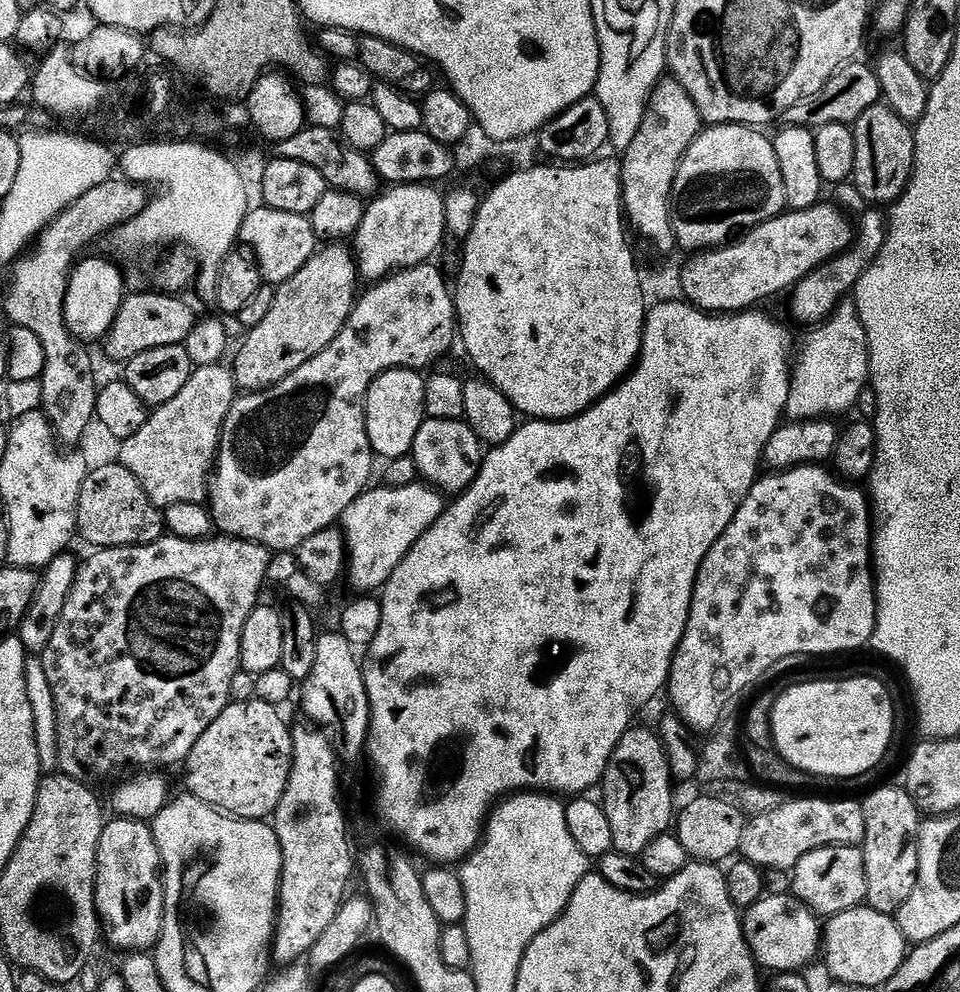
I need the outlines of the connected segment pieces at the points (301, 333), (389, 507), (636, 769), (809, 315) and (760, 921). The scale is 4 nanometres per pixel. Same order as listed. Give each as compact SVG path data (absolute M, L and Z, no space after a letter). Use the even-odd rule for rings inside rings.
M328 244L286 283L277 285L268 315L259 326L247 331L248 338L232 362L237 387L245 393L272 388L328 348L355 308L358 282L353 251L344 244Z
M417 482L410 486L387 486L369 487L354 503L344 511L342 517L342 531L346 545L346 580L352 583L356 594L372 594L383 589L394 570L406 558L406 554L418 542L418 538L425 536L438 522L446 507L446 500L437 489L424 482Z
M633 726L624 733L604 772L602 807L608 815L613 849L627 856L639 857L641 852L673 827L672 787L674 781L670 762L664 753L659 735L648 728Z
M880 210L868 211L872 212L866 213L861 218L860 224L858 220L855 225L852 245L833 260L829 260L827 264L813 270L805 280L800 281L795 288L791 289L792 316L798 323L810 324L808 326L823 324L840 303L853 295L862 274L866 274L868 267L878 258L888 237L886 216Z
M766 894L742 916L744 941L752 951L761 969L769 968L772 974L799 973L822 952L822 920L803 901L792 894L772 896Z

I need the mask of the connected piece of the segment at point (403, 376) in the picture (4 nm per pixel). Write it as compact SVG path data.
M398 367L383 372L370 386L368 396L364 400L364 421L370 446L377 457L384 456L385 461L390 461L411 453L414 438L418 438L418 430L426 419L425 381L425 377L419 371Z

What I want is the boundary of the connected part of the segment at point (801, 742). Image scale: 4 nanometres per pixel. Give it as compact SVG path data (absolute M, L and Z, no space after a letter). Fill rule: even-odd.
M852 676L849 680L812 680L809 684L796 684L784 693L781 691L772 711L770 740L782 759L809 777L852 780L855 776L866 775L883 762L895 732L896 708L887 686L872 676Z

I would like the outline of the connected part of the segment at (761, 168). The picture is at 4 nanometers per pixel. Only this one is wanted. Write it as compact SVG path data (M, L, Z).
M717 124L708 126L696 137L693 144L688 147L682 162L678 166L678 174L674 182L678 182L678 190L694 176L706 174L706 172L726 172L726 170L740 170L740 168L752 168L760 176L766 176L770 190L772 190L772 200L778 204L772 204L772 210L776 216L785 211L784 191L782 190L782 170L778 170L778 154L774 154L774 146L769 137L764 137L763 131L752 126L743 124Z

